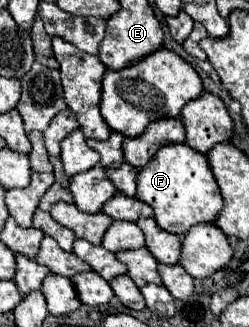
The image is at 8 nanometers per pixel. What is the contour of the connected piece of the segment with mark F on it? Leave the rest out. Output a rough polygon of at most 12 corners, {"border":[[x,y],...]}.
{"border":[[156,152],[136,198],[172,234],[214,222],[222,196],[208,158]]}

